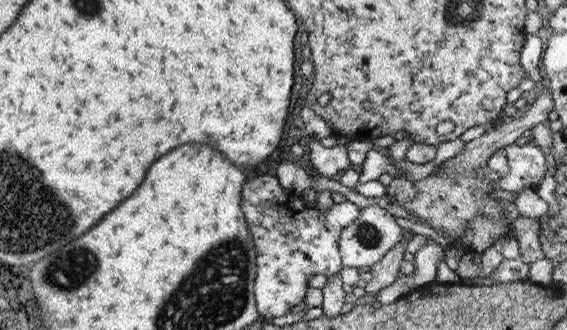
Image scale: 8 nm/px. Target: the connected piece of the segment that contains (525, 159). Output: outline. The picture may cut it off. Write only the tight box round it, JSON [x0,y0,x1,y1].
[495,140,547,192]

